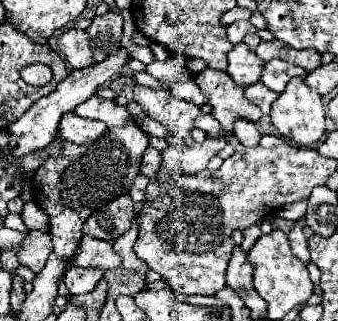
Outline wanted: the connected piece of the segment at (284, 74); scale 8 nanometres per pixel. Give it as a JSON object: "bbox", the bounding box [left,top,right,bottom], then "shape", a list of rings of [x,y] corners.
{"bbox":[262,60,306,92],"shape":[[[270,60],[266,62],[264,66],[264,74],[262,74],[262,82],[274,90],[274,92],[282,92],[286,88],[286,84],[290,82],[290,78],[306,78],[306,70],[290,64],[290,62],[284,62],[284,60]]]}

